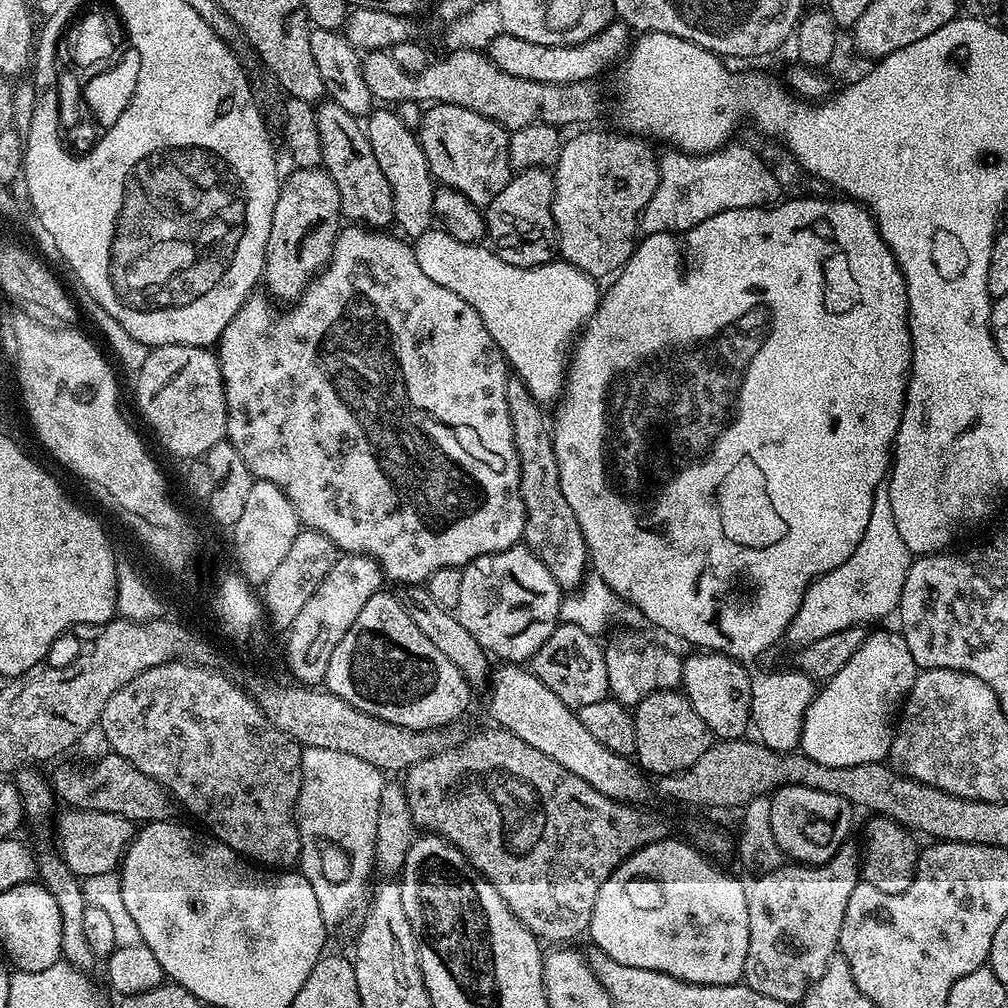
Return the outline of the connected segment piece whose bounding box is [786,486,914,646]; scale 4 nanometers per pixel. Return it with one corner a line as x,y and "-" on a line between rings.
881,486
876,490
874,506
870,506
870,522
866,522
862,542
858,542
854,554
842,566
812,581
798,606
798,614
790,622
786,640
795,646
807,646
818,642
818,638
826,638
826,634
868,626
871,620
880,620
891,612
893,615
900,607
906,574
913,559
914,554
902,542
902,534
898,534
888,489

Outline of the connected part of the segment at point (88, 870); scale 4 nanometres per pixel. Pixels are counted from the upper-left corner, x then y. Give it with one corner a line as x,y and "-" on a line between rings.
64,810
60,816
60,844
58,851
63,856
63,862
77,878
87,878
94,874
116,872
124,851
134,835
133,821
122,818
118,814
105,812
86,812
83,810

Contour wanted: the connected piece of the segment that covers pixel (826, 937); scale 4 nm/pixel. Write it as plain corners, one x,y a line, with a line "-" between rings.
845,842
824,864
813,866
784,862
780,868
756,876
753,884
747,885
746,914
750,914
750,946
746,949
743,983
758,990
758,994
766,994
766,998
778,998
778,1002
790,1002
796,1006
803,1001
808,987
826,974
833,956
837,955
846,902
850,894
854,894
854,886
862,880
861,859
861,849
857,845
855,848
852,842

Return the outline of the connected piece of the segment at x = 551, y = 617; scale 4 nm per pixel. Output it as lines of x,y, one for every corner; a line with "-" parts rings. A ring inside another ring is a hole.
527,546
482,554
463,570
462,591
454,609
462,626
497,661
531,661
558,625
562,589
554,582
554,574

